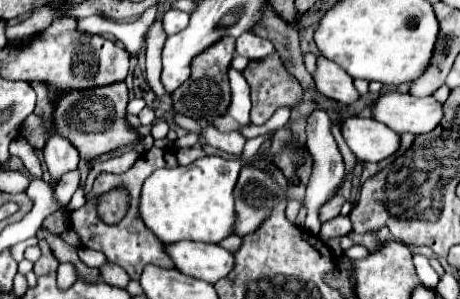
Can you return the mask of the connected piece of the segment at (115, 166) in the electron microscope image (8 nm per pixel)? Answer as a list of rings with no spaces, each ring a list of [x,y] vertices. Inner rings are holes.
[[[126,149],[124,154],[112,157],[104,162],[95,162],[89,172],[89,178],[85,182],[85,192],[91,190],[91,184],[94,183],[95,176],[103,171],[115,174],[121,174],[126,172],[139,158],[139,154],[133,149]]]

